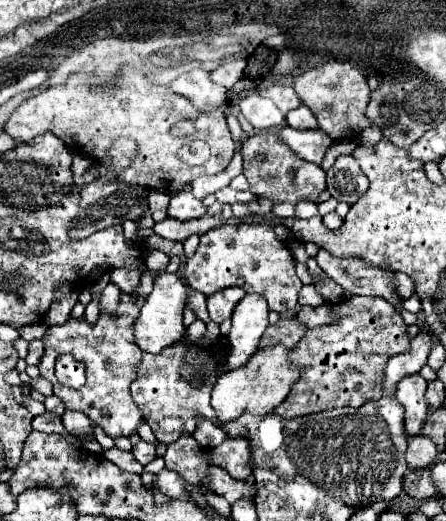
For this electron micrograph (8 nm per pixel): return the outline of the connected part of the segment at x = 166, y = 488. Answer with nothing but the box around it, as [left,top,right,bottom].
[154,469,188,501]

